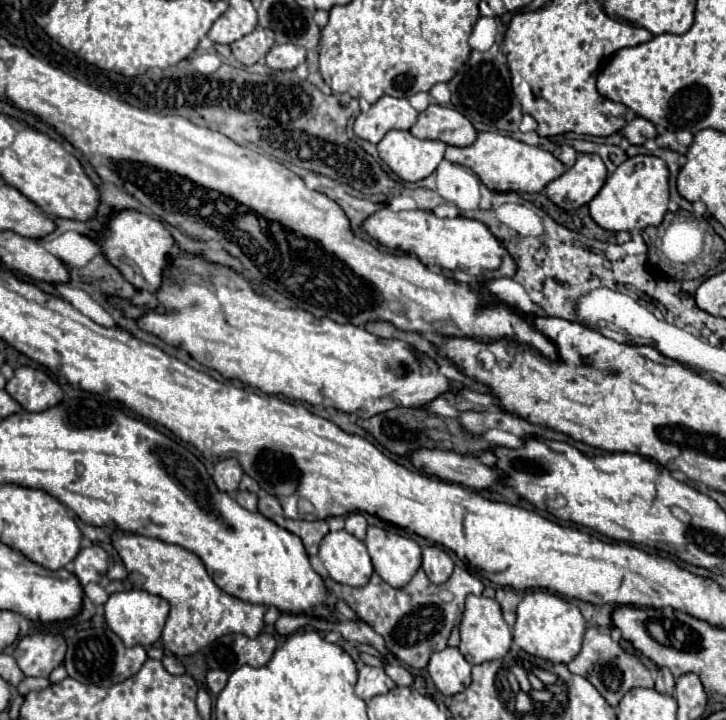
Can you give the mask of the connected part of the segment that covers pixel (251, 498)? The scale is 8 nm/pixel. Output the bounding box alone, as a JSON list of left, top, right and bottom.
[234,492,258,512]

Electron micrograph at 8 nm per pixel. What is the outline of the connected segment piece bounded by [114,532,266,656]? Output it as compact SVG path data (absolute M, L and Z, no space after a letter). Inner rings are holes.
M116 532L114 546L124 560L130 582L140 590L146 590L170 602L170 616L162 630L162 642L164 648L170 650L174 656L188 656L204 650L210 642L226 634L238 632L252 638L262 632L266 606L244 602L220 590L212 582L202 560L196 554L180 546L164 544L162 540L124 532Z

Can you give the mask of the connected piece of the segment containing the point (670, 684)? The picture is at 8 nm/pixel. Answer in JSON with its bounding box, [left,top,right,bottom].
[654,668,674,694]

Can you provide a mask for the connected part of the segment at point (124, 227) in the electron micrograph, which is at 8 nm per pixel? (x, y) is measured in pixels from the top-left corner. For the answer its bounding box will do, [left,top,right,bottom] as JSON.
[96,210,176,292]

